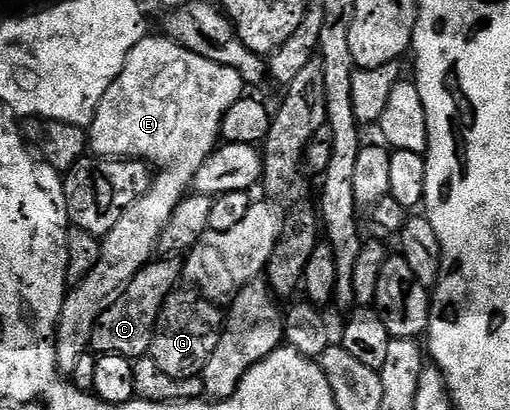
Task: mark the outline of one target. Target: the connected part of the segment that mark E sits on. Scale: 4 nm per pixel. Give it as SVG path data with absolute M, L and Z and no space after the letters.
M149 34L138 41L138 45L134 45L134 49L126 57L122 73L118 73L110 89L106 89L96 116L92 119L90 151L93 156L102 159L139 159L156 172L152 188L141 199L134 201L134 205L130 205L118 225L114 225L114 229L103 236L100 245L102 257L98 257L98 265L94 265L90 277L75 284L65 294L60 323L56 327L56 356L60 370L64 373L70 373L74 369L78 357L89 354L94 325L100 314L124 292L130 280L146 264L152 262L160 245L162 231L166 229L166 221L170 221L176 206L189 194L190 188L195 184L198 169L202 169L202 165L221 142L222 117L230 109L230 105L241 99L246 91L244 78L234 69L206 61L206 57L198 57L198 53L186 49L182 44L157 35Z

